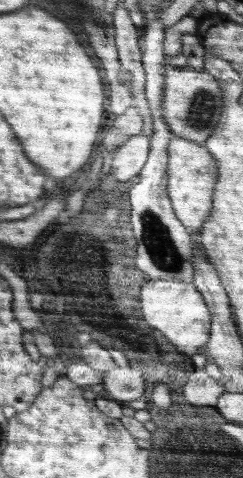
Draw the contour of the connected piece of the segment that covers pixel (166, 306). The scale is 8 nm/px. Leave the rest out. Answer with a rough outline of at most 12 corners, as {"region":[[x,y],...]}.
{"region":[[190,283],[141,288],[145,322],[193,356],[212,334],[212,312]]}

